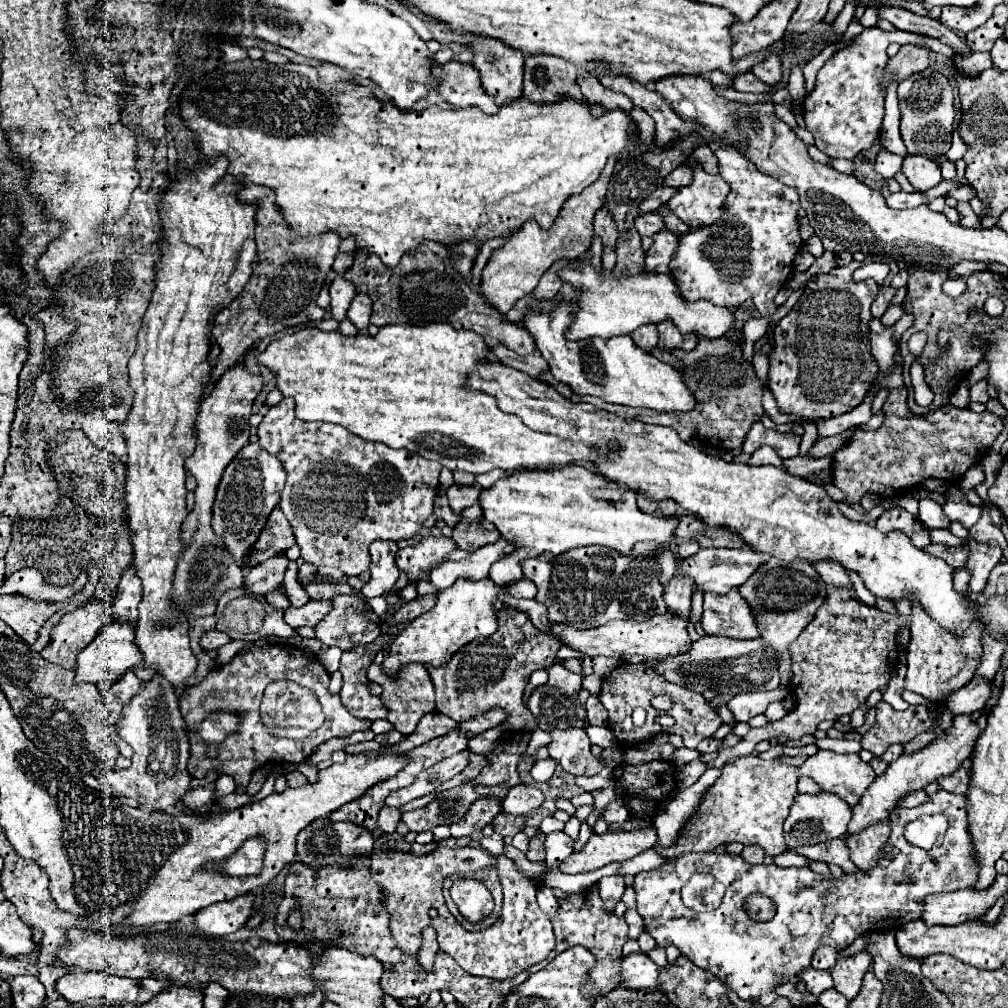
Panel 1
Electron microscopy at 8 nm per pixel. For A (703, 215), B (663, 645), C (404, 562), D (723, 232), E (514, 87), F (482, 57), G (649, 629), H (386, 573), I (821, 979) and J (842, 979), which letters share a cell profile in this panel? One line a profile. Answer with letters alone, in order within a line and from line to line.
A
B G
C
D
E F
H
I
J

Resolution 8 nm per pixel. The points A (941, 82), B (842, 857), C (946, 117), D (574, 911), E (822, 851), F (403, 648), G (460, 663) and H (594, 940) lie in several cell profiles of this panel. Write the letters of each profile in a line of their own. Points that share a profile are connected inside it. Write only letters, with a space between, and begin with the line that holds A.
A C
B E
D H
F
G

